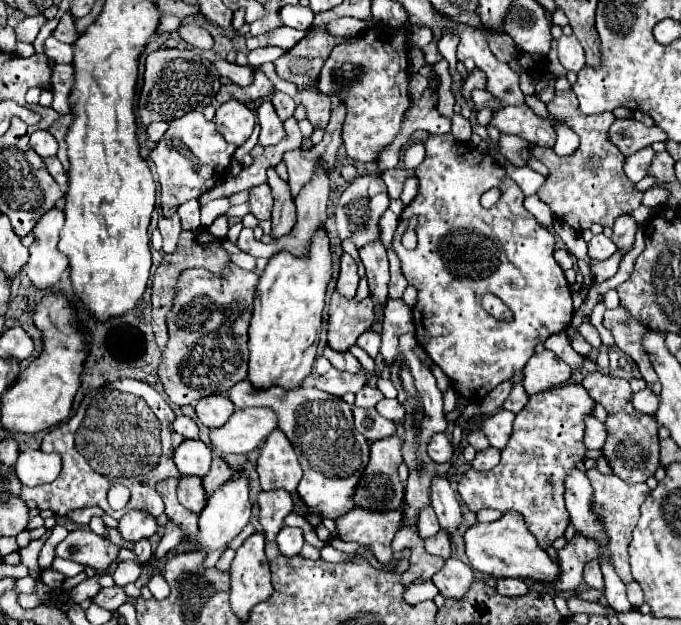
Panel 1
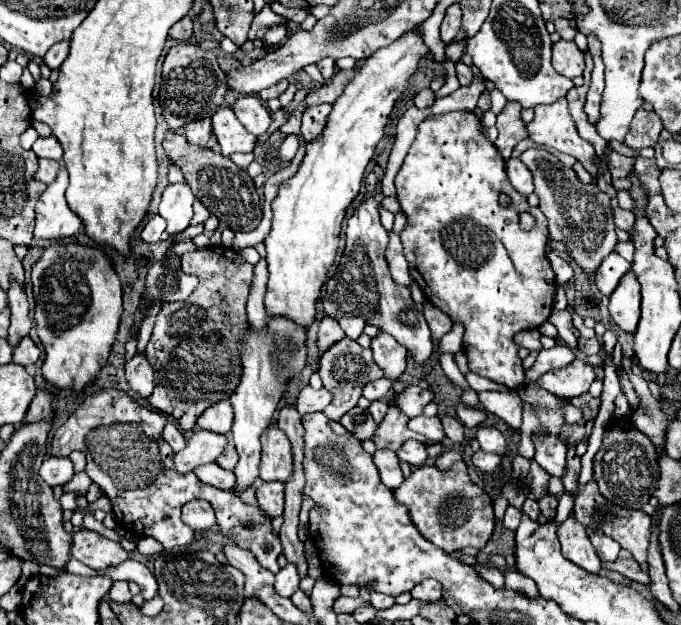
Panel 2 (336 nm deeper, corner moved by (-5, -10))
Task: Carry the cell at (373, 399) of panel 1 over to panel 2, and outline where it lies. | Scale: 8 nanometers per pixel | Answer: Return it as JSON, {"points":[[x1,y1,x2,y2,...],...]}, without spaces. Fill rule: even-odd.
{"points":[[419,385,407,387,401,395,395,397,395,405,399,405,399,409,409,415,409,417,417,417,423,413,425,405,433,401,433,391,429,389,421,389],[431,393,431,395,429,395]]}

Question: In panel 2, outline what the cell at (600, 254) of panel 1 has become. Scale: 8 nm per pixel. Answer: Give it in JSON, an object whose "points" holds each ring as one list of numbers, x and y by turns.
{"points":[[609,253,607,259,601,263,601,267,595,273,595,285,599,287,599,291,603,295,611,295,615,291,615,287,619,285,621,277,631,269,631,263,627,259,623,259,617,253]]}

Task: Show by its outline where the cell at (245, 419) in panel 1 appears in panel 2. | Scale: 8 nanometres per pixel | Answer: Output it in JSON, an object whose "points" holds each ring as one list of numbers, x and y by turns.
{"points":[[197,429,191,435,191,439,187,439,187,445,179,453,175,453,175,459,173,459,175,469,185,475,199,465,211,463,223,453,225,445,227,445,225,435,211,433,205,429]]}

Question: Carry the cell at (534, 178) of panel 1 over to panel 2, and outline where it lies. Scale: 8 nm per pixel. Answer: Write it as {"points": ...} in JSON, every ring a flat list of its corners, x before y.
{"points":[[509,159,507,161,507,175,511,185,521,193,521,195,531,195,535,185,533,185,533,177,531,171,527,169,527,165,521,159]]}

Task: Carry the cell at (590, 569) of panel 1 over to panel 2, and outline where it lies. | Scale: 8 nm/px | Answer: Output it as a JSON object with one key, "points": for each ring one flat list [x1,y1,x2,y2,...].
{"points":[[569,515,557,527,557,535,559,535,561,551,563,551,565,559,569,559,571,563,575,563,591,573,601,571,601,559,597,557,595,549,591,547,591,541,585,533,585,527,581,523,575,523,573,515]]}

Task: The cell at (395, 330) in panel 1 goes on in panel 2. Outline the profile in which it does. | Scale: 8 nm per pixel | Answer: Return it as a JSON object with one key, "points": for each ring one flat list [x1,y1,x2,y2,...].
{"points":[[393,231,389,233,389,245,385,249,385,257,387,257,387,263,389,263,389,271,391,271,393,281,399,283,399,285,411,285,413,279,409,275,409,267,407,267,405,255,403,255,401,239]]}

